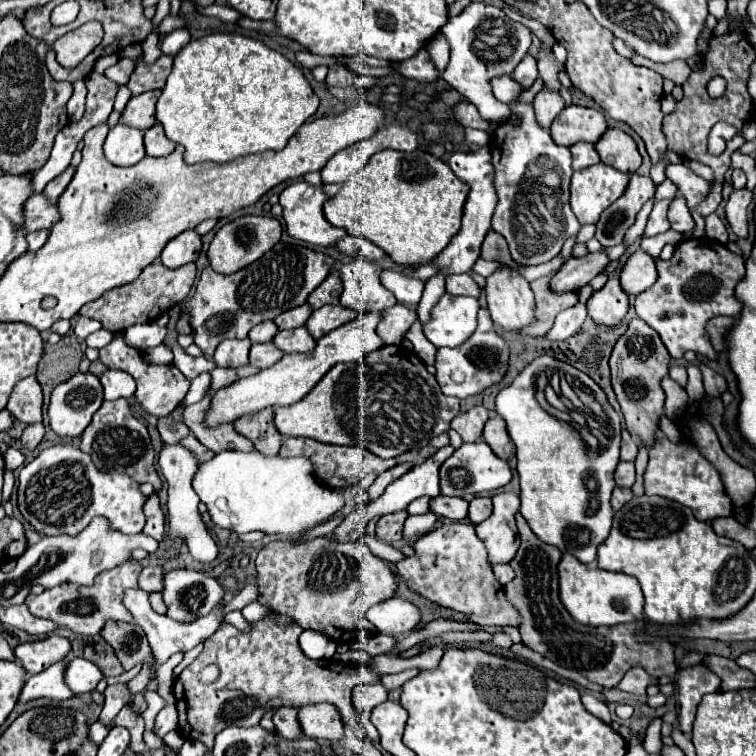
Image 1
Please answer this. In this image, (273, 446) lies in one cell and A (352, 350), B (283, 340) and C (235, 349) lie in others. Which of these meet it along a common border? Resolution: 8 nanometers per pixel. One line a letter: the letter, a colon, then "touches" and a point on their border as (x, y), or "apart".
A: touches (252, 413)
B: apart
C: apart

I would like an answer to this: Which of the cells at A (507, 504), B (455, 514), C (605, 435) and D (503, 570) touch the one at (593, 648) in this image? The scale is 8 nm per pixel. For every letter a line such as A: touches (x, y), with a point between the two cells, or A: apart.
A: touches (518, 536)
B: apart
C: touches (537, 536)
D: touches (514, 574)

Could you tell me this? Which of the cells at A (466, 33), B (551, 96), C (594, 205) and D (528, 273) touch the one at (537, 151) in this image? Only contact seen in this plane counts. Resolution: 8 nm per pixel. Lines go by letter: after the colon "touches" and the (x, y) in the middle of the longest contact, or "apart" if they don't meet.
A: touches (509, 111)
B: touches (537, 119)
C: touches (569, 201)
D: touches (540, 263)

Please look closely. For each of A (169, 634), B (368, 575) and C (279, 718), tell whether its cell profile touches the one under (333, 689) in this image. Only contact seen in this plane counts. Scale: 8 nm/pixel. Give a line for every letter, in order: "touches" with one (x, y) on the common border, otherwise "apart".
A: touches (215, 631)
B: touches (298, 624)
C: touches (285, 706)

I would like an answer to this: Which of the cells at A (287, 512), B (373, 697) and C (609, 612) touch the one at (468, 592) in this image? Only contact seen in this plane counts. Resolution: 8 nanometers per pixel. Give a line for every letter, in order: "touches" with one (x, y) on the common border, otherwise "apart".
A: apart
B: apart
C: apart

